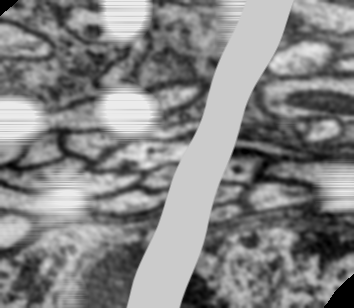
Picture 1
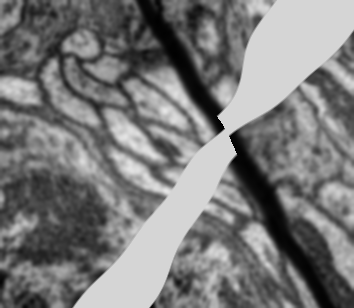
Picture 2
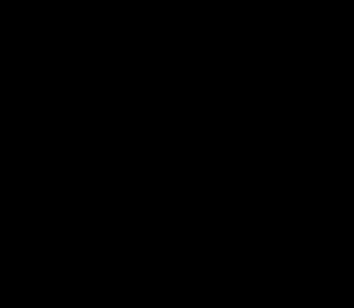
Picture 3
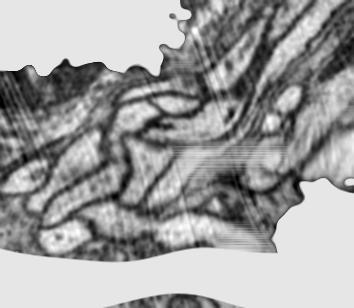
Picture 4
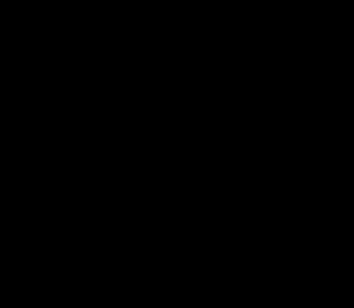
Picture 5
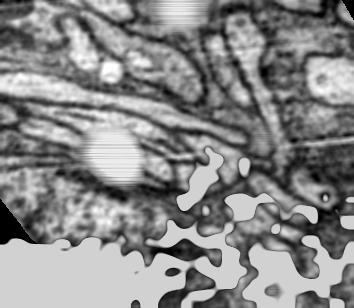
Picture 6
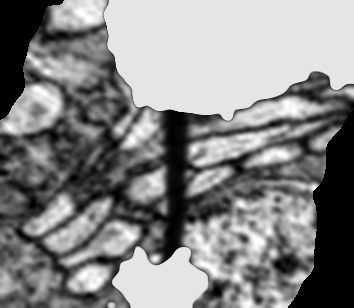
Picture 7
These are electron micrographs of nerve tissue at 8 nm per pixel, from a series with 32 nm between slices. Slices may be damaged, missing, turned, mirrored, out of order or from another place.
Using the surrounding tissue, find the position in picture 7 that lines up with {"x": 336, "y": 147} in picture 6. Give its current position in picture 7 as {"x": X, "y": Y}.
{"x": 18, "y": 182}

